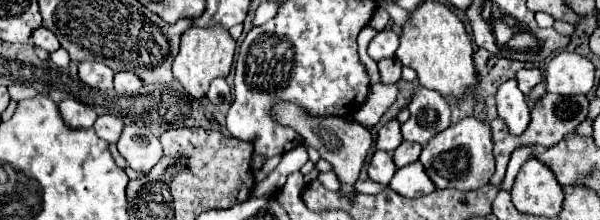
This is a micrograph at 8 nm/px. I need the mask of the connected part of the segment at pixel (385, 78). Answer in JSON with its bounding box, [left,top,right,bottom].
[378,56,402,84]

